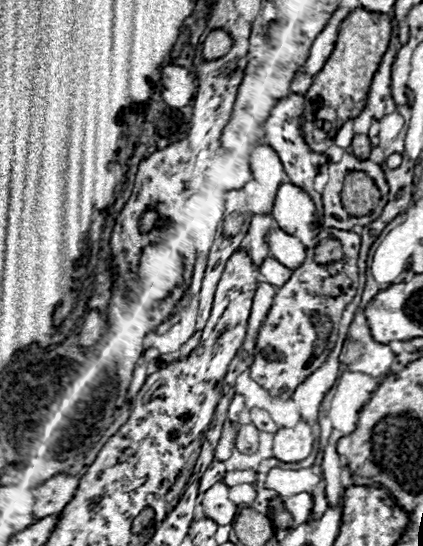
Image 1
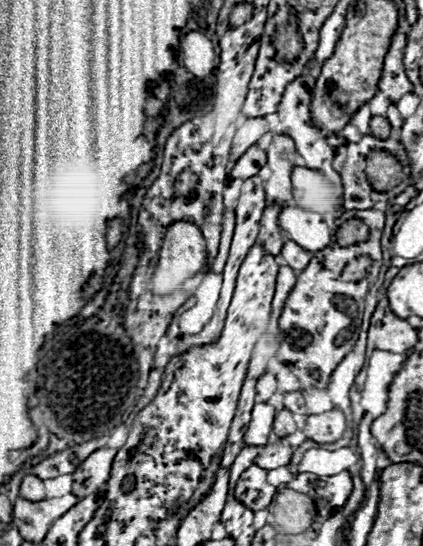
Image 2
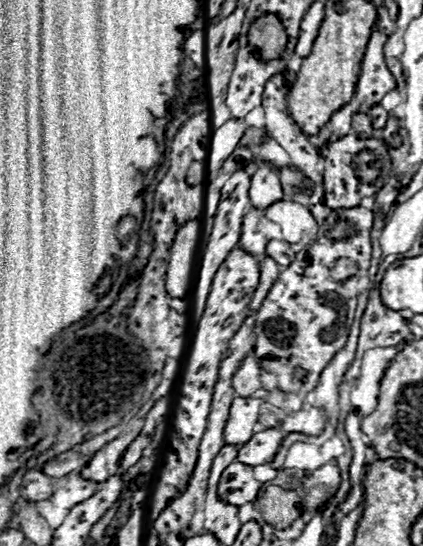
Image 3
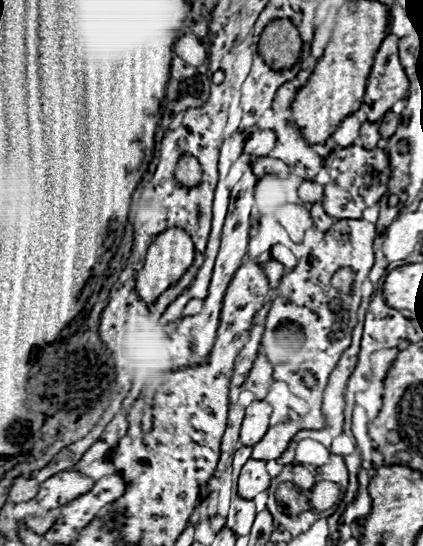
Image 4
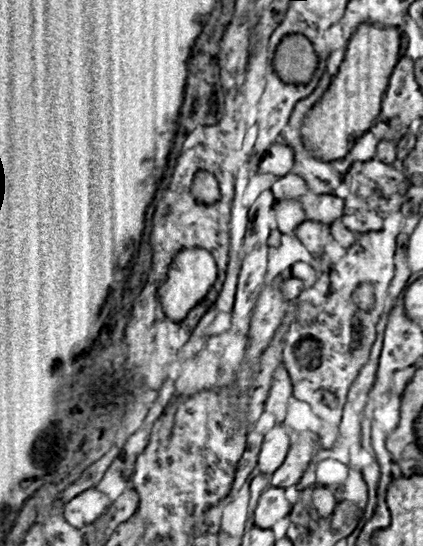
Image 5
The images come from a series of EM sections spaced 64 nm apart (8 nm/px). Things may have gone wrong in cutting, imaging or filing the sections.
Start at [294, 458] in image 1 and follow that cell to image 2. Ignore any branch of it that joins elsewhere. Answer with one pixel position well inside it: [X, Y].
[329, 428]

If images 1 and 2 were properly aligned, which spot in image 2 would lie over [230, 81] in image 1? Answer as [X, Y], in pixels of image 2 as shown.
[249, 52]

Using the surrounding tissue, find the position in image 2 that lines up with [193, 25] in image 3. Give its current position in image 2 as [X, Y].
[187, 27]

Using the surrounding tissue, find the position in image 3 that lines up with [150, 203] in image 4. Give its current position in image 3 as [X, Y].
[164, 199]

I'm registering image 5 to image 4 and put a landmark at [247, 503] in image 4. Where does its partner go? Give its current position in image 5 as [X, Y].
[265, 532]

